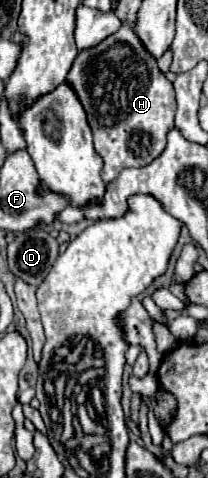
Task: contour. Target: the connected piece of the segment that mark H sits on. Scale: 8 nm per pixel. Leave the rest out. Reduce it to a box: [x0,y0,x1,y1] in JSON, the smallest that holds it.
[66,26,176,182]

